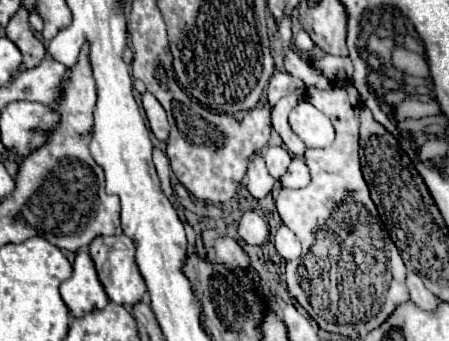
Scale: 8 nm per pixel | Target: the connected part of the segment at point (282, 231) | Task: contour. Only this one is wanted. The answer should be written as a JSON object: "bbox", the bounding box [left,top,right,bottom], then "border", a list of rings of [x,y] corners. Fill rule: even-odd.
{"bbox":[274,225,300,259],"border":[[[280,225],[278,233],[276,233],[276,237],[274,237],[274,243],[276,243],[278,253],[280,253],[284,259],[298,259],[298,255],[300,255],[298,237],[296,237],[286,225]]]}

